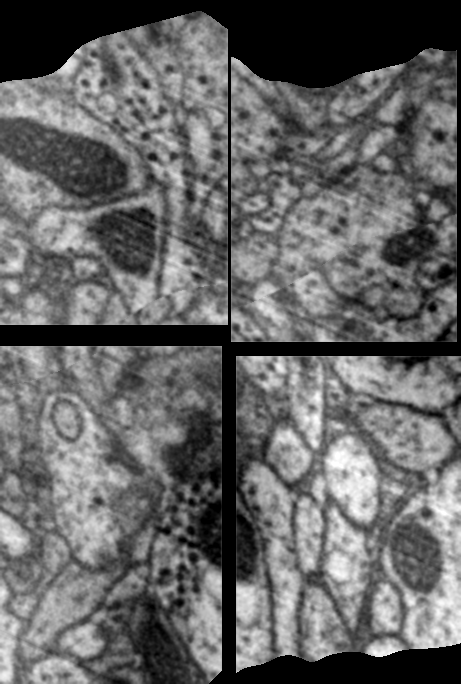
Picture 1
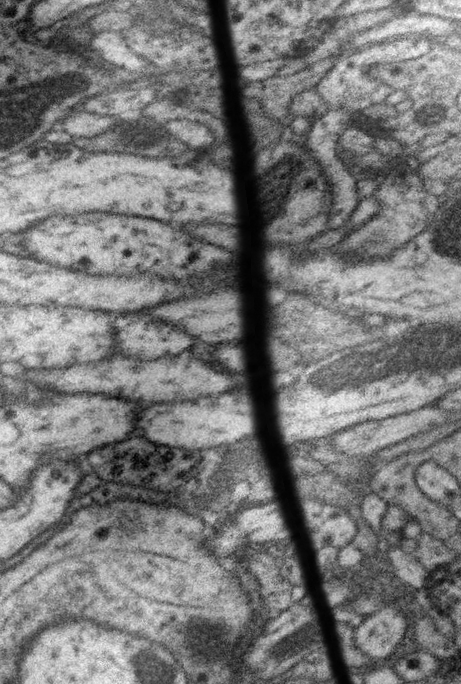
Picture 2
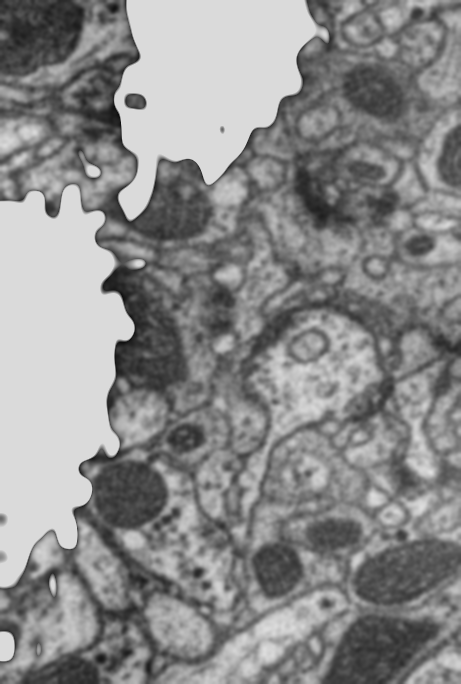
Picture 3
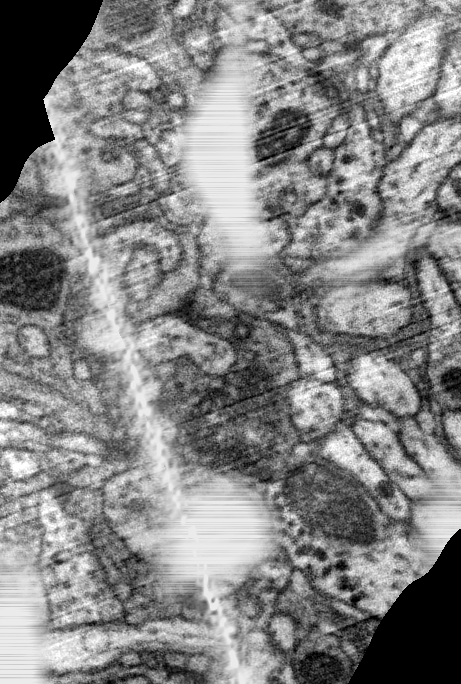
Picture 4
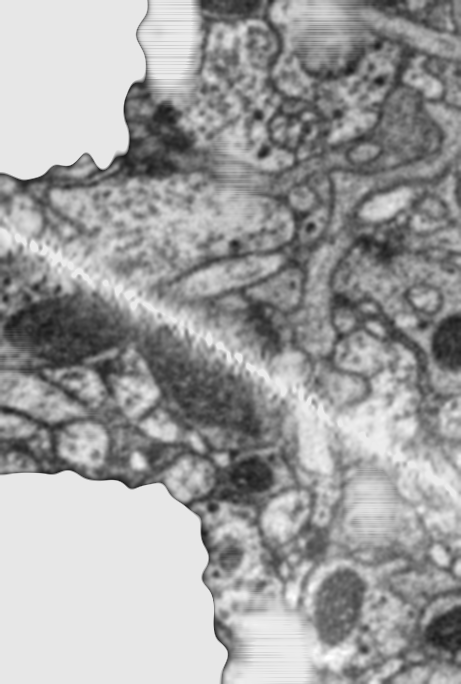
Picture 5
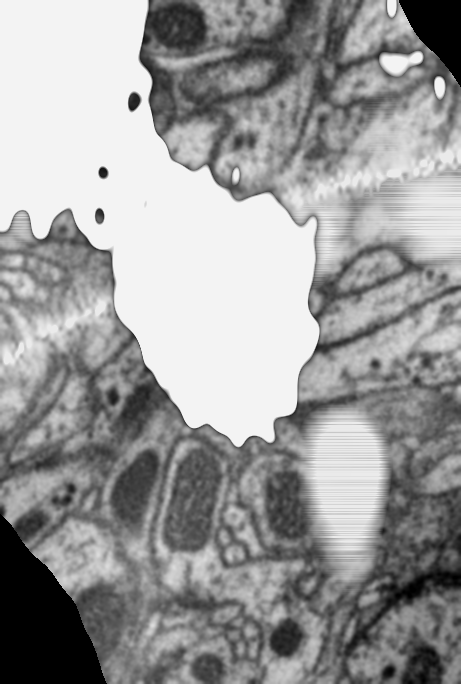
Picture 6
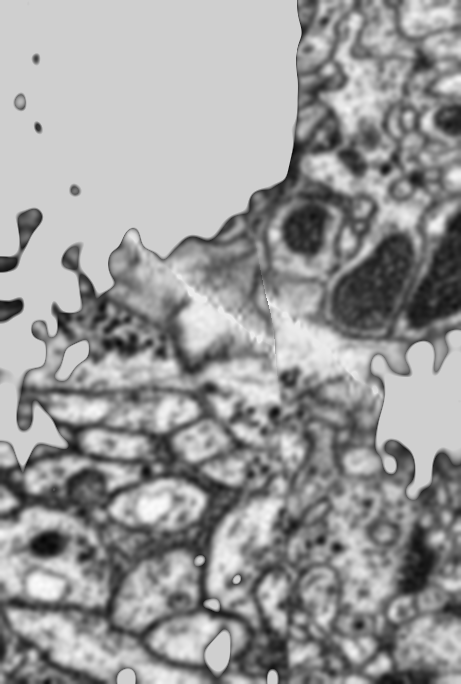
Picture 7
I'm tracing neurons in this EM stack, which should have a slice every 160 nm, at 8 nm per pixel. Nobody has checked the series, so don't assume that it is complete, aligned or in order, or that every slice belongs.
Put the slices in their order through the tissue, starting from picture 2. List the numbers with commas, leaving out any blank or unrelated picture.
2, 6, 7, 1, 4, 5, 3

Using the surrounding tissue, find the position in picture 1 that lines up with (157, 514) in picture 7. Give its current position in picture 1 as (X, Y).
(364, 454)

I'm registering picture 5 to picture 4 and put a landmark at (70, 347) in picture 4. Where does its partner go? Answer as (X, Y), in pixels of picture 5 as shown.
(387, 308)

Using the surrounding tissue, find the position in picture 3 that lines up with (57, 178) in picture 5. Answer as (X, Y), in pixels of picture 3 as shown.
(13, 148)

